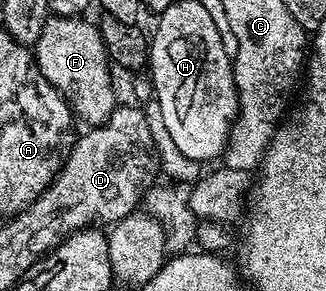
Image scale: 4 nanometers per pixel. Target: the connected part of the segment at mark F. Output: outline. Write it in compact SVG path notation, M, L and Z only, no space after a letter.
M48 16L35 40L33 52L41 75L63 94L72 114L78 120L80 117L84 126L94 127L111 118L111 112L117 107L115 89L111 86L113 62L108 57L98 24L90 25L83 17Z

